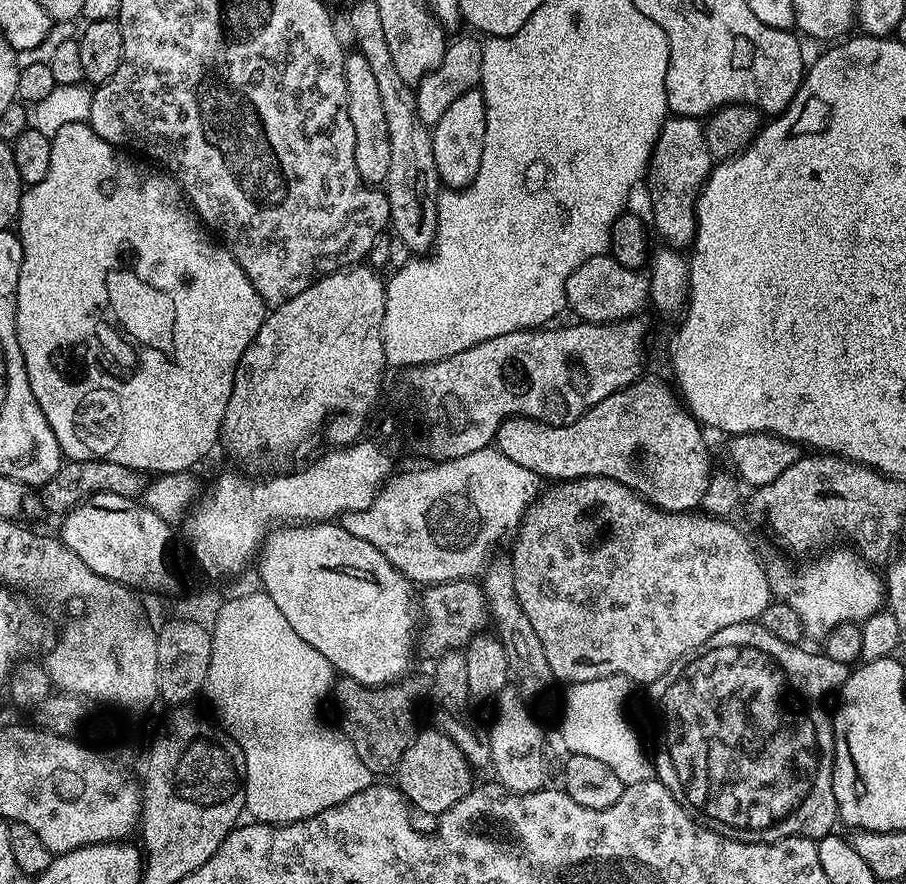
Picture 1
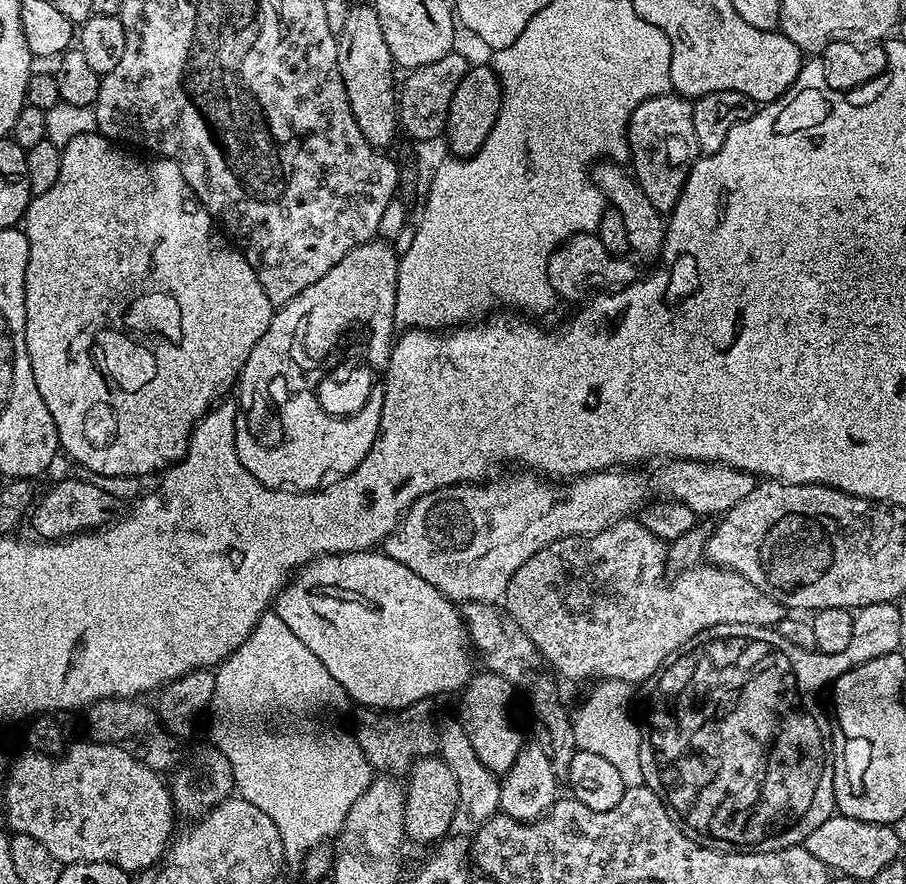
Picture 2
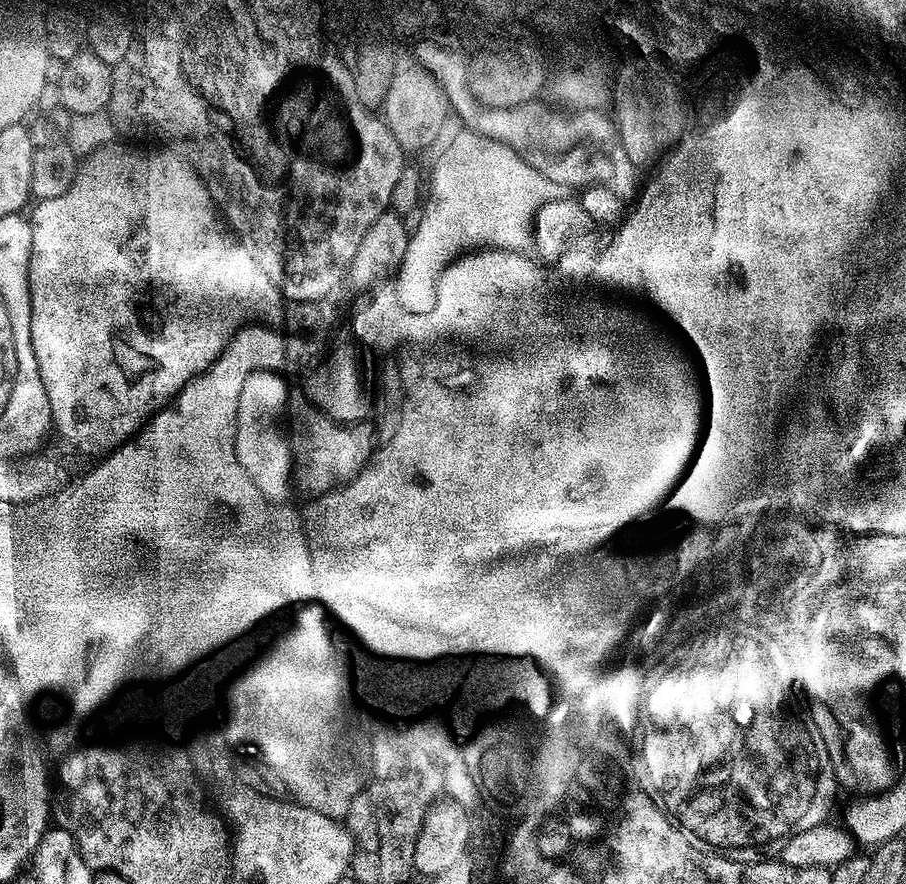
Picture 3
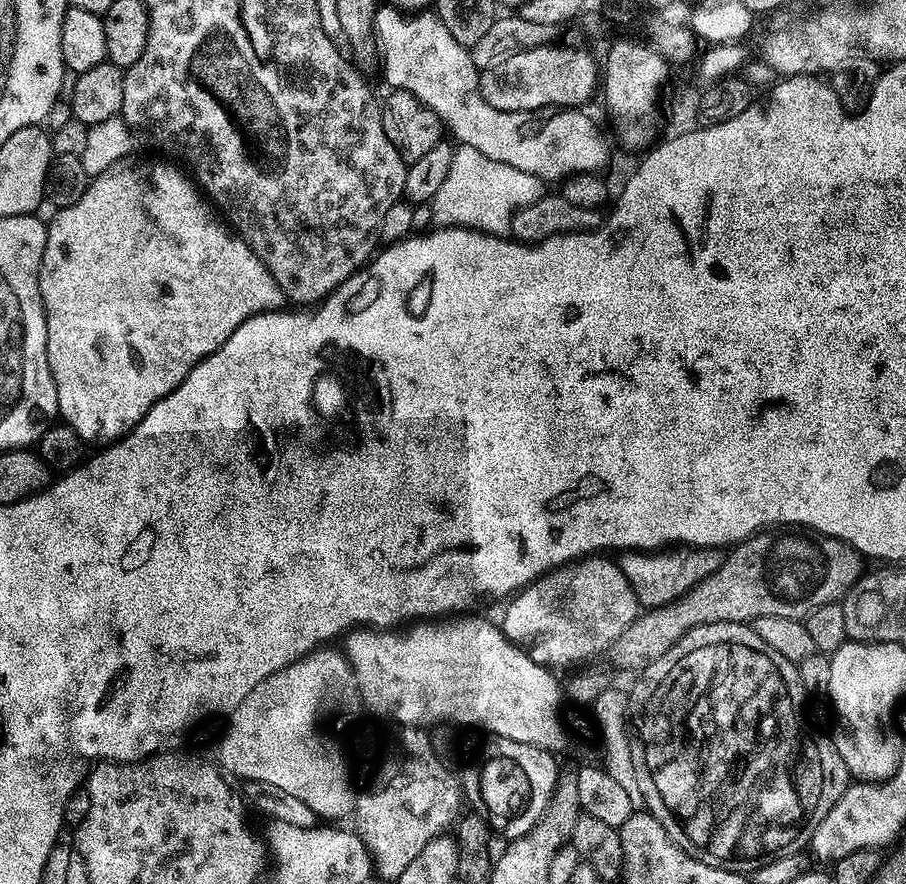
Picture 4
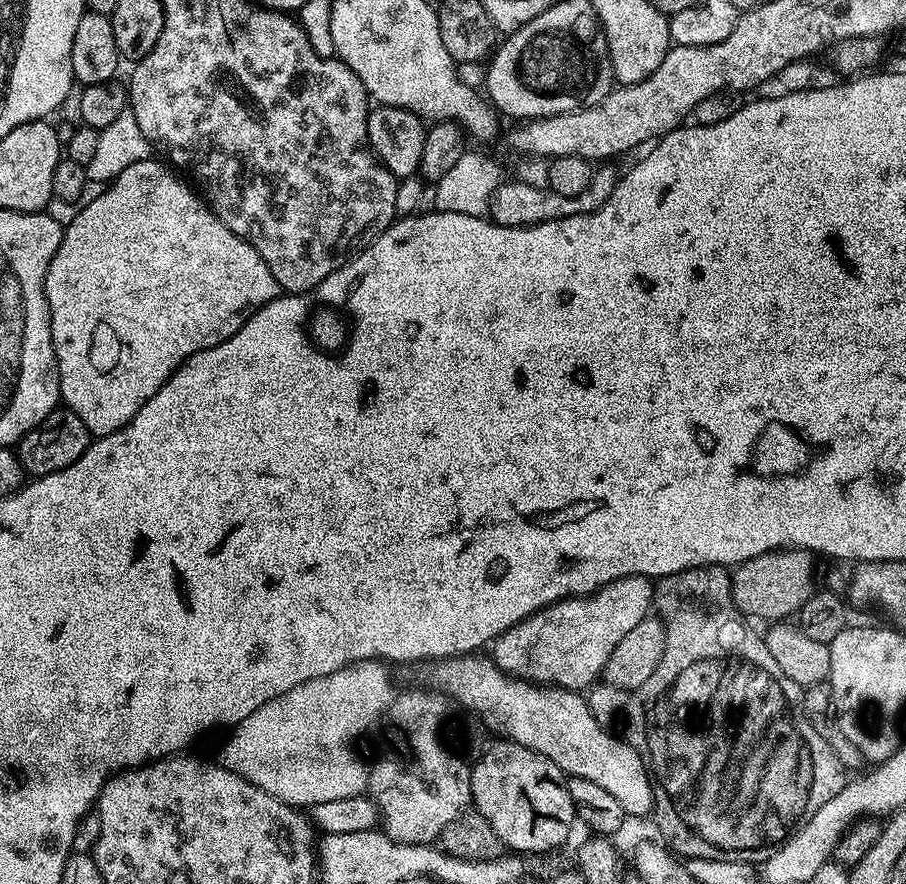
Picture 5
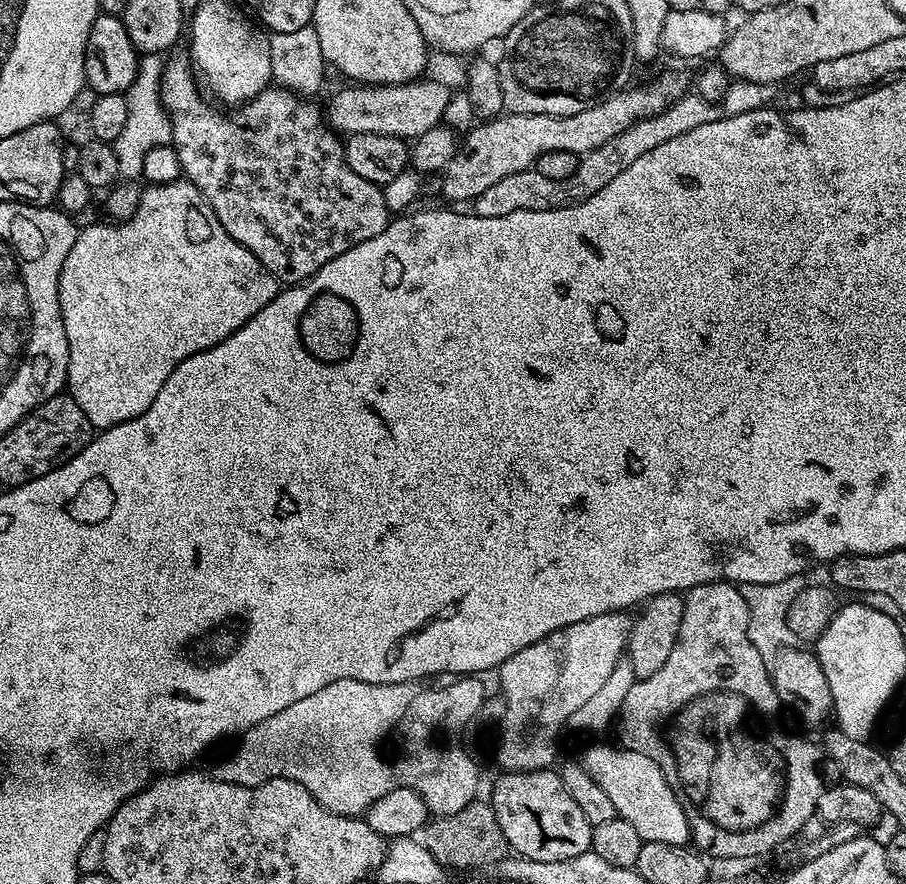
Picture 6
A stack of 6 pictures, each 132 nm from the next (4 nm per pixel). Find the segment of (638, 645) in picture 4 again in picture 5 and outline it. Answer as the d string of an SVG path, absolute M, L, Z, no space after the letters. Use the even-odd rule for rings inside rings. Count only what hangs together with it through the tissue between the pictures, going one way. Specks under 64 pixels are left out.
M781 550L760 555L739 565L732 574L732 600L745 617L780 622L795 615L805 599L812 595L812 562L802 550Z

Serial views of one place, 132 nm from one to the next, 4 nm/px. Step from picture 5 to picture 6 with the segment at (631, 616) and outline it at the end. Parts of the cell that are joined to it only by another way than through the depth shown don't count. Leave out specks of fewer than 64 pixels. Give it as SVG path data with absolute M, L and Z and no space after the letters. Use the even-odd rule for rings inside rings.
M607 612L586 618L586 622L574 622L574 626L562 626L554 634L546 634L546 638L526 646L526 650L518 650L518 654L500 665L498 692L506 702L506 714L498 721L500 745L496 748L496 760L504 772L543 772L555 765L552 763L556 760L556 735L560 727L564 728L571 715L605 685L606 678L625 655L630 631L630 620L626 617L624 612Z

